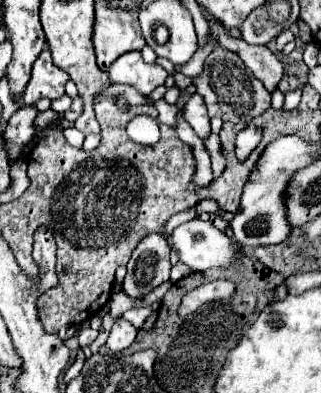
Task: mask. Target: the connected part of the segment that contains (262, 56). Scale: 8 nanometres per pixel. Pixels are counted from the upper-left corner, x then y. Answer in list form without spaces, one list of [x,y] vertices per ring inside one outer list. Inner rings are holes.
[[[225,37],[225,41],[221,41],[221,47],[233,49],[269,93],[277,89],[285,73],[285,63],[279,61],[273,51],[269,51],[263,45],[251,45],[243,39],[233,39],[233,37]]]

